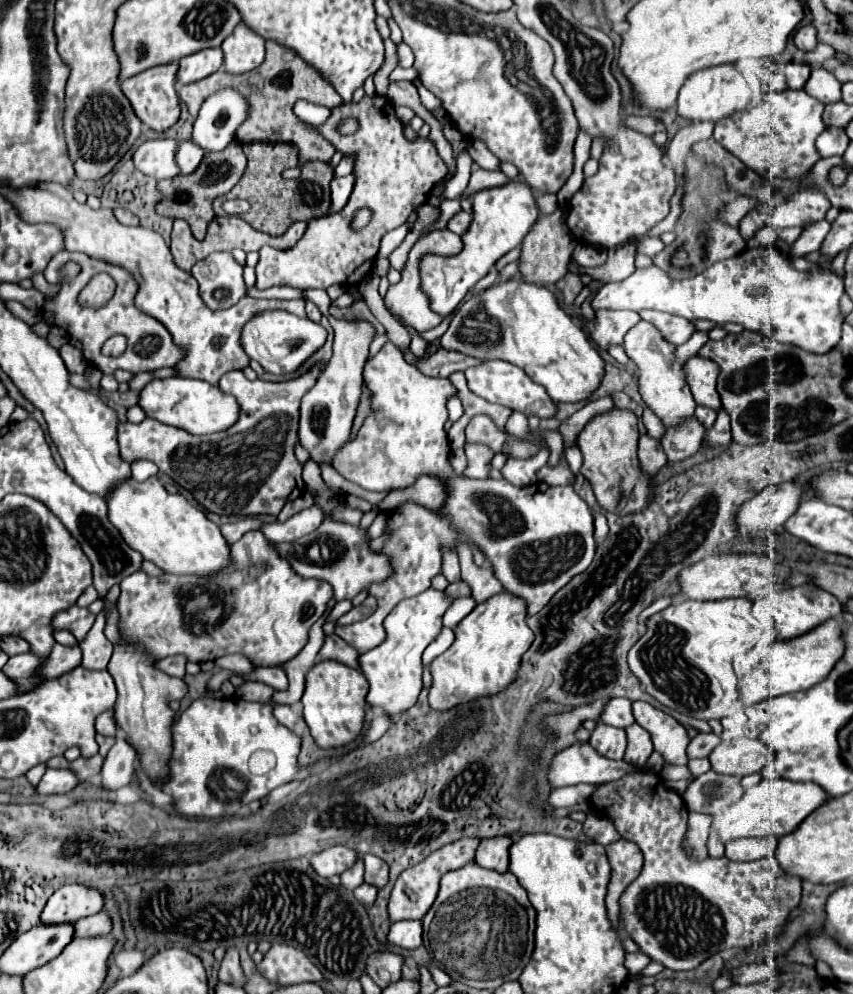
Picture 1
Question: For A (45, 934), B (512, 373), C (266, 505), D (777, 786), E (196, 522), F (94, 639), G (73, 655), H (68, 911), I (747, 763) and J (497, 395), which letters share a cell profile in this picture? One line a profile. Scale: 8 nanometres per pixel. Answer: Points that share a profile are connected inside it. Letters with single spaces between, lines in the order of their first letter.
A
B J
C
D
E
F
G
H
I

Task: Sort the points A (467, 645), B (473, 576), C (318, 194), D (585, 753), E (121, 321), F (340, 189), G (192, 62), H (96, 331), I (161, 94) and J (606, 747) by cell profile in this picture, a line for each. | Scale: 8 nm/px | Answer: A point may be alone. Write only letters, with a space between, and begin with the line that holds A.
A
B
C
D
E H
F
G
I
J

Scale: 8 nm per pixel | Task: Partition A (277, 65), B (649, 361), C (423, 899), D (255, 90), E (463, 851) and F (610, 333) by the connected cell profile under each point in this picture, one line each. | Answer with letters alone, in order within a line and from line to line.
A D
B
C E
F

